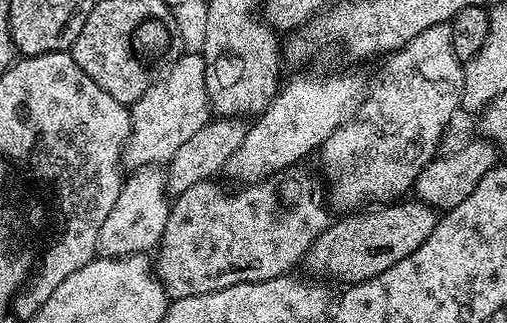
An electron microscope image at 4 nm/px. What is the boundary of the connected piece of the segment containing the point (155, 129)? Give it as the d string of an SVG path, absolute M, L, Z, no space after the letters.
M198 52L184 54L175 57L169 63L169 65L171 64L170 71L159 82L158 79L151 81L148 92L144 92L144 96L140 96L140 100L136 100L129 107L130 138L126 141L126 153L124 155L124 162L127 167L137 168L140 166L157 166L159 164L169 163L170 158L176 156L176 151L195 132L200 132L200 128L204 128L206 122L211 121L212 111L210 101L208 100L206 65L204 64L204 60L201 53Z

